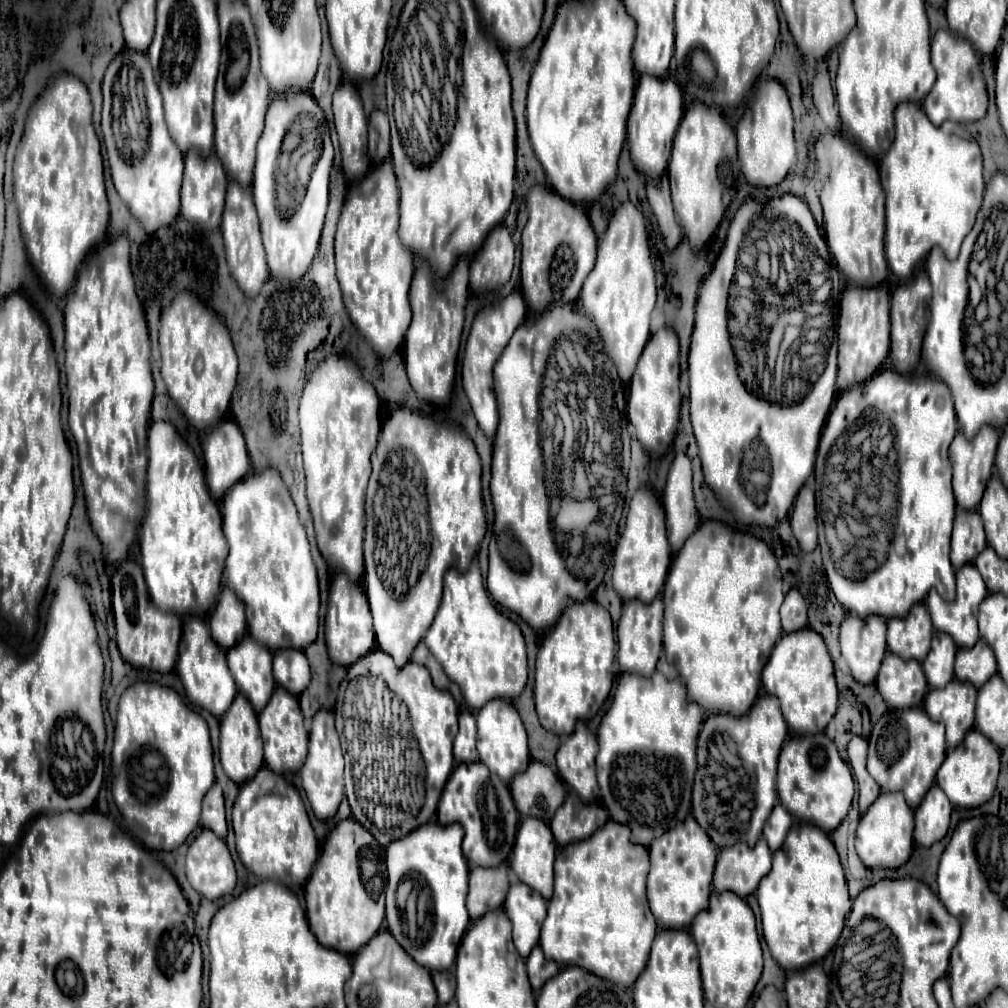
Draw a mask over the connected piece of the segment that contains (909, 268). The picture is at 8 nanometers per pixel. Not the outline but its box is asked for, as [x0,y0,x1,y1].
[879,101,985,279]

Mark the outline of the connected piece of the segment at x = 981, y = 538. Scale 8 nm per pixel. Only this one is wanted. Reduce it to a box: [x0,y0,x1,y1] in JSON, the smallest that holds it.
[951,509,987,569]

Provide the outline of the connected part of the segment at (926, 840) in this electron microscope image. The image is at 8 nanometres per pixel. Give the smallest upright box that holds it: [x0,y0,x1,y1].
[915,785,953,847]

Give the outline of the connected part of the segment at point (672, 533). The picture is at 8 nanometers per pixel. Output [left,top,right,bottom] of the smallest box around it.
[663,453,699,553]

